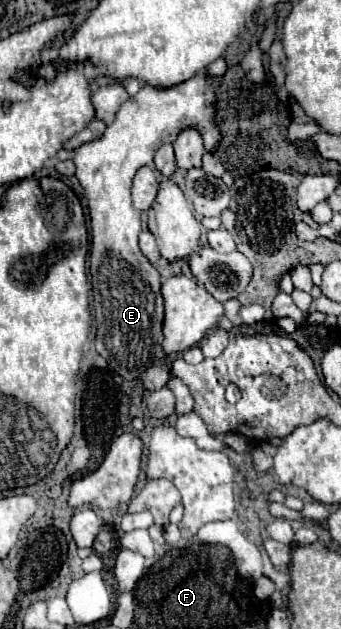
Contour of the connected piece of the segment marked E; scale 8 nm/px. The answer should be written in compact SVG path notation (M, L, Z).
M196 75L186 83L180 83L170 89L154 89L144 85L134 97L130 97L122 109L116 113L112 125L106 127L104 135L96 141L84 143L74 151L76 179L84 187L84 195L88 199L90 211L90 229L92 229L92 245L90 245L90 273L92 273L92 289L94 289L94 315L96 315L96 351L110 363L110 367L120 373L124 379L142 379L148 391L162 389L172 377L166 371L166 355L162 351L162 295L160 295L160 273L150 265L150 261L140 253L138 235L142 227L140 213L132 207L130 187L136 171L144 165L152 165L152 157L162 143L172 143L178 133L186 127L198 127L202 131L204 147L213 151L220 143L220 131L214 123L214 105L216 105L216 89L220 77Z

